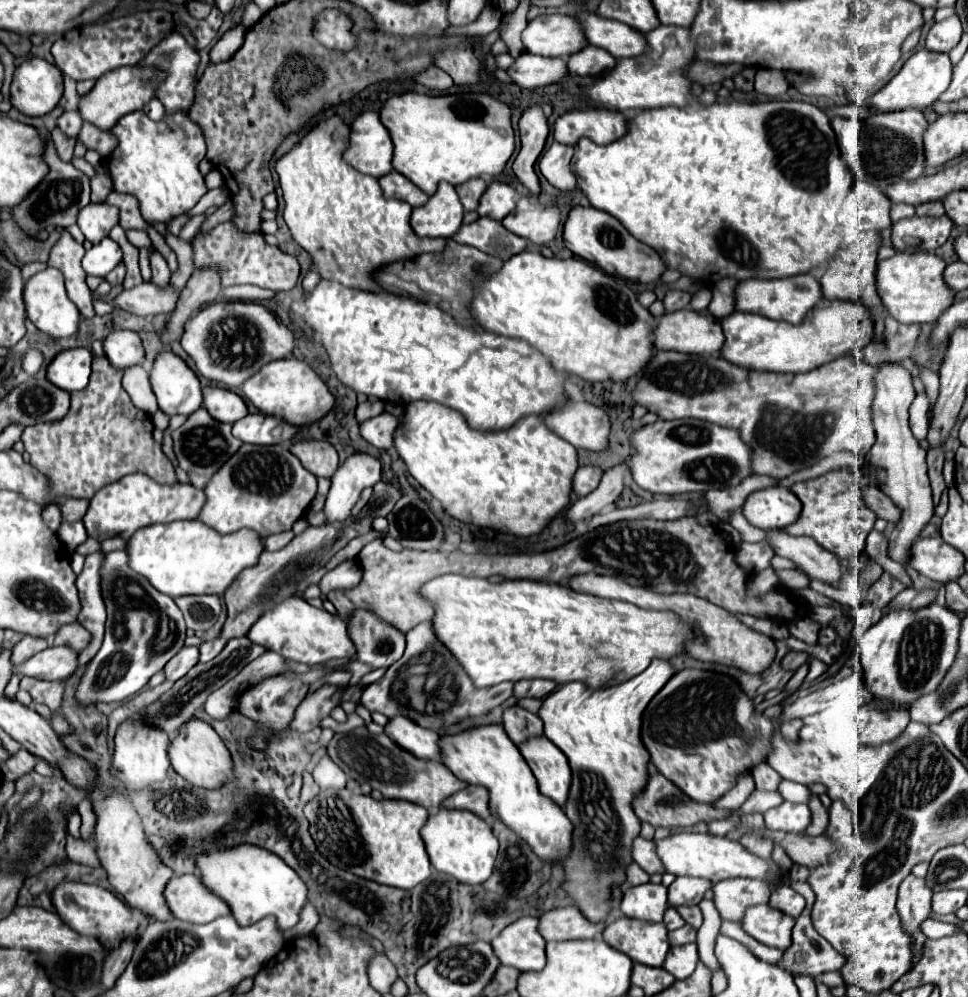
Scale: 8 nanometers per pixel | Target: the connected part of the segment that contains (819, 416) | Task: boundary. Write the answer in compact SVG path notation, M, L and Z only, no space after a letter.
M657 350L653 354L653 358L641 370L641 378L637 380L631 396L633 396L635 404L645 406L649 412L655 412L663 420L699 418L699 420L705 420L705 422L713 422L713 424L737 430L741 440L751 448L751 470L753 470L753 474L765 474L765 476L771 476L771 478L785 478L785 476L789 476L789 474L793 474L797 470L811 468L819 460L823 460L823 458L827 458L827 456L831 456L835 452L841 452L841 450L849 450L849 452L859 454L859 456L865 456L871 450L871 446L875 444L875 430L873 430L873 422L871 422L871 398L873 398L873 388L875 388L873 372L875 372L873 366L867 366L859 356L853 356L853 354L851 356L841 356L837 360L831 360L829 364L823 364L823 366L811 370L811 372L805 372L805 374L775 374L775 372L743 370L743 368L737 368L735 364L729 364L727 360L723 360L723 358L715 356L715 354L679 354L679 352Z

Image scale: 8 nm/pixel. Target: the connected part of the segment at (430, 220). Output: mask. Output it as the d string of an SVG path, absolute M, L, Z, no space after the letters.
M439 182L439 190L429 198L425 206L419 206L411 214L411 226L419 236L451 238L463 226L463 204L455 186Z

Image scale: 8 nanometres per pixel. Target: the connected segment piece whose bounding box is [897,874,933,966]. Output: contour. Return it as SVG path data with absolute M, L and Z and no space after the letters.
M909 874L899 886L897 912L901 918L903 932L911 938L911 966L915 966L923 954L927 936L921 930L921 922L931 918L931 896L933 892L925 886L923 878Z

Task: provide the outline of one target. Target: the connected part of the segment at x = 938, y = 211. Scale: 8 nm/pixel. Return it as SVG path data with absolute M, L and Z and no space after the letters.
M927 202L927 204L919 204L915 208L917 216L943 216L945 210L943 210L943 204L941 202Z

